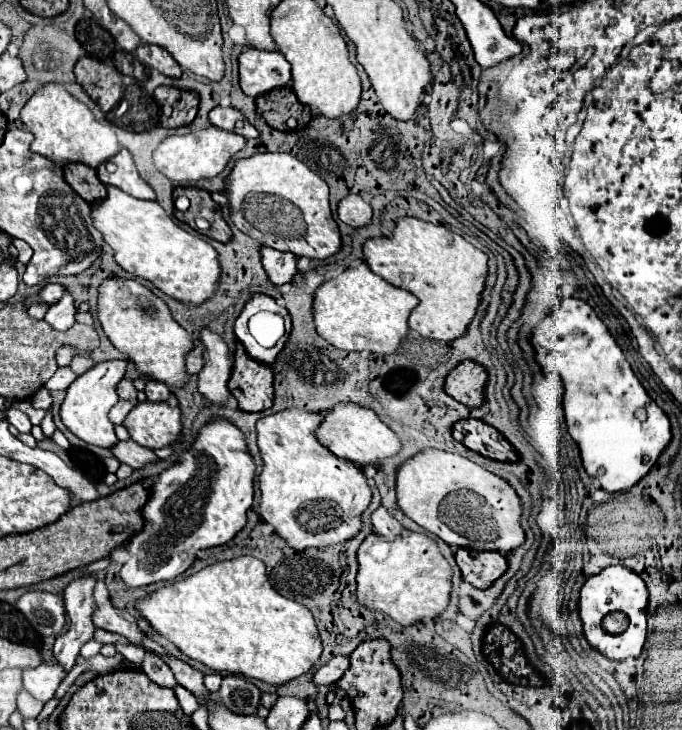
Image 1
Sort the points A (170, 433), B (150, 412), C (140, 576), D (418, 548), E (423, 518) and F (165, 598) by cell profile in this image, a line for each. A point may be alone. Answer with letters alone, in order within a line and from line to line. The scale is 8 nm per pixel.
A B
C
D
E
F

